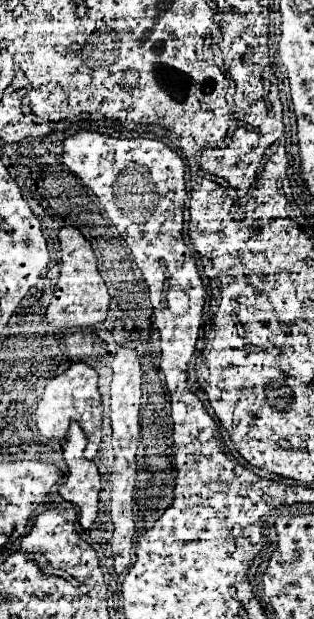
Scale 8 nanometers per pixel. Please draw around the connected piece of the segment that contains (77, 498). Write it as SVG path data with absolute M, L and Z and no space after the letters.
M81 457L75 463L69 463L69 477L59 487L59 495L81 509L79 523L83 529L90 530L98 515L99 491L101 477L93 461Z

